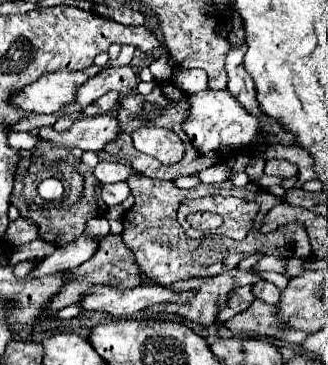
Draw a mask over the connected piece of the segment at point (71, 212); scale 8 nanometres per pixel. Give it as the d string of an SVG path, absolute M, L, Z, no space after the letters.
M74 161L74 164L80 175L84 177L82 199L70 207L44 209L40 213L40 219L27 219L40 227L38 238L46 243L54 243L54 245L72 243L76 237L82 235L86 219L92 219L92 215L102 215L102 209L106 209L100 199L102 185L94 177L93 169L80 162Z

